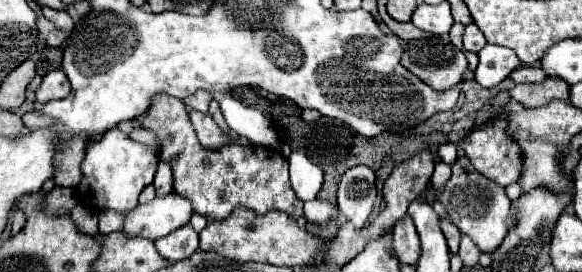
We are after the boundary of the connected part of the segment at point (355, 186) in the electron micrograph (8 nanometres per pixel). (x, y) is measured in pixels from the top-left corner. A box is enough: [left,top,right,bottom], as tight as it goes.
[338,165,376,229]

